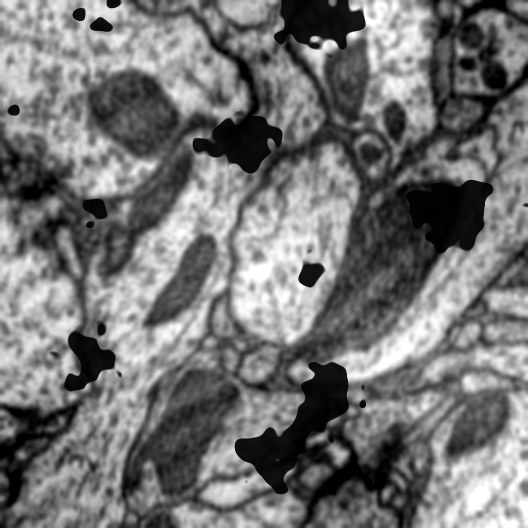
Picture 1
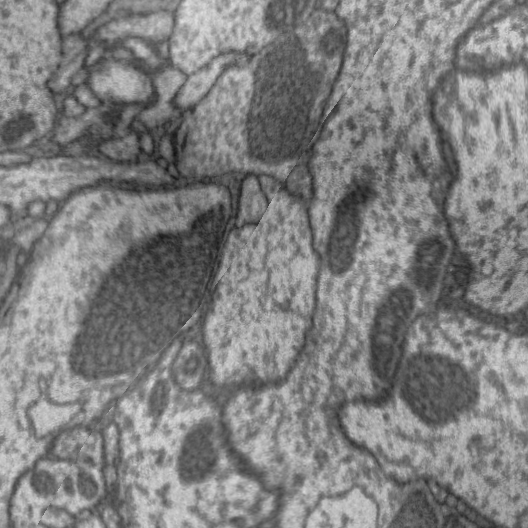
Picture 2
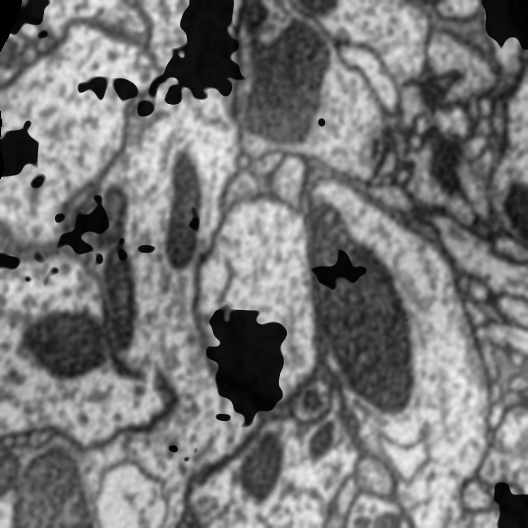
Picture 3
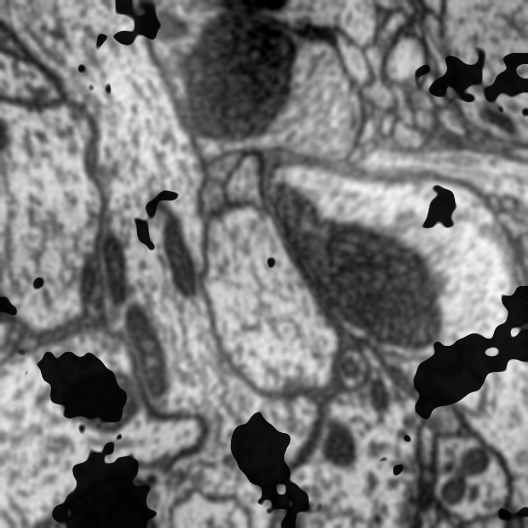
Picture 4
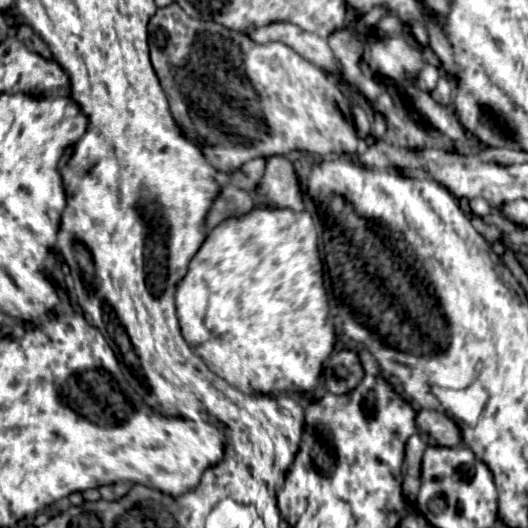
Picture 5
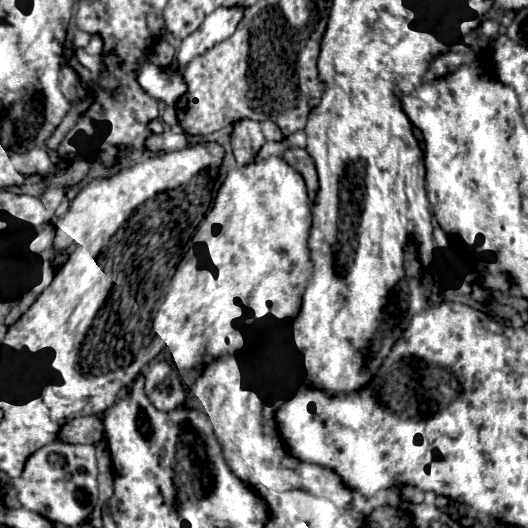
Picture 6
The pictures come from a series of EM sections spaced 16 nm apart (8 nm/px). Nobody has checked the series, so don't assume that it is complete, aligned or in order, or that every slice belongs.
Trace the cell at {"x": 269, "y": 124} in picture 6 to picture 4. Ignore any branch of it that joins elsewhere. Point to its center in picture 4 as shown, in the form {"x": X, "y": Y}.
{"x": 218, "y": 170}

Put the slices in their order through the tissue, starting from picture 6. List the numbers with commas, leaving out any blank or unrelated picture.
6, 1, 3, 5, 2, 4

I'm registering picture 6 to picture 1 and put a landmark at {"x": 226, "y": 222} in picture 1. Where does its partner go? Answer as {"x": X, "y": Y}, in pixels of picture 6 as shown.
{"x": 318, "y": 294}

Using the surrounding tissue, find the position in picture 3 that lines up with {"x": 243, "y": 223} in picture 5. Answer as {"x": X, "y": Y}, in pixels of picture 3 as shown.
{"x": 251, "y": 209}

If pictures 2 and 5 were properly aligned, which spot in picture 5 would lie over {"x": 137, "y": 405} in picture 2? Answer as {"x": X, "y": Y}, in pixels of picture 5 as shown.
{"x": 391, "y": 412}

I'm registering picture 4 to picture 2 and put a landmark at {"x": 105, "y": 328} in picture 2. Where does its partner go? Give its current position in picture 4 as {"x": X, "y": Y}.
{"x": 411, "y": 303}

